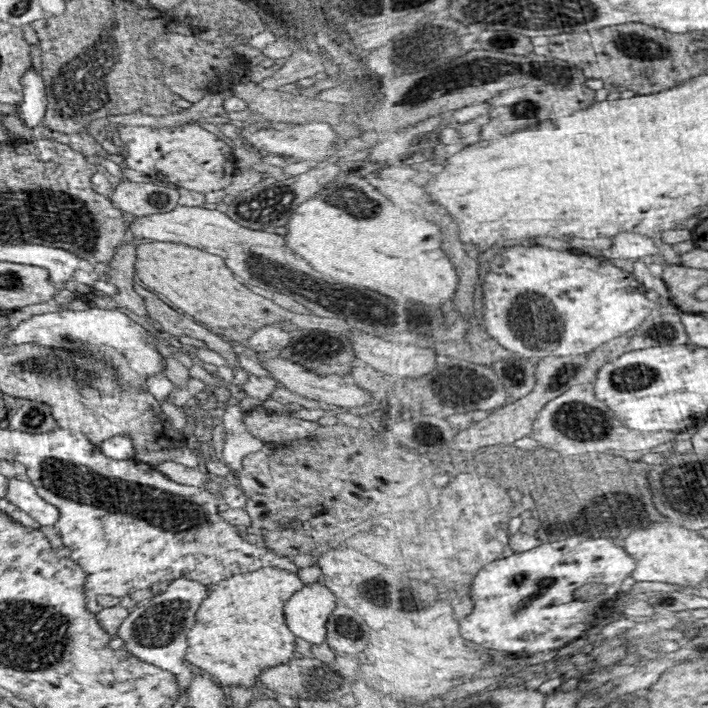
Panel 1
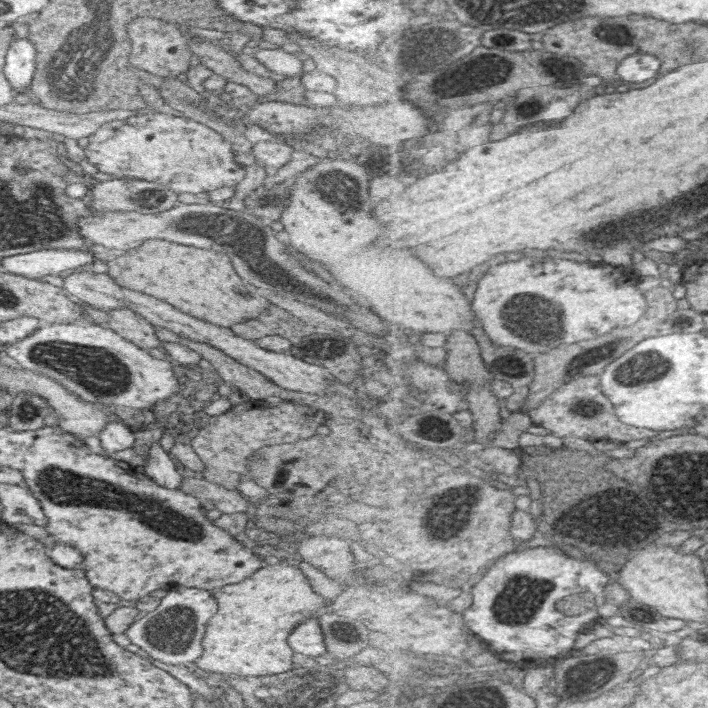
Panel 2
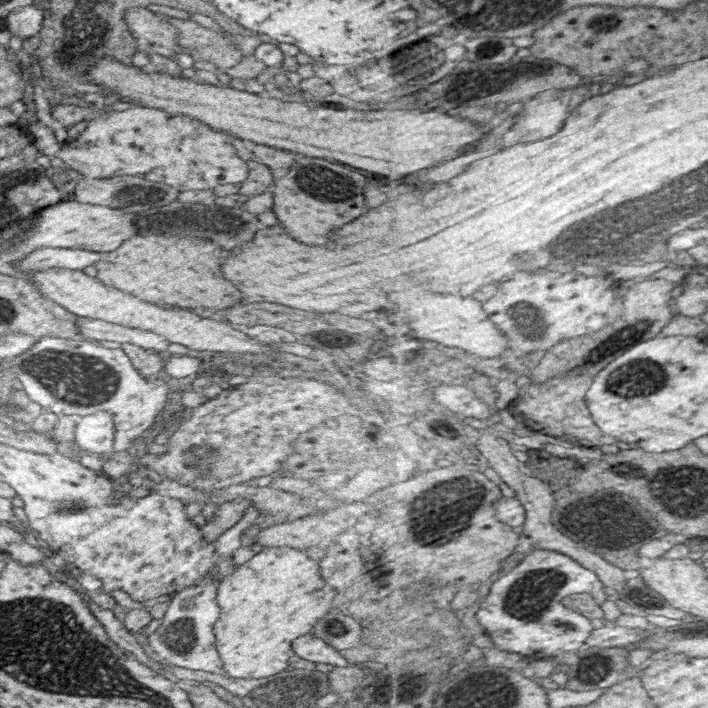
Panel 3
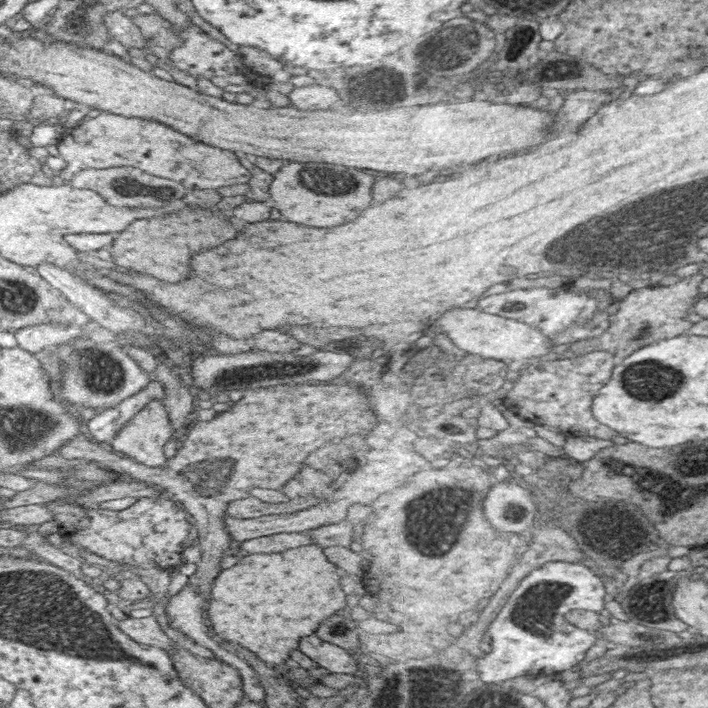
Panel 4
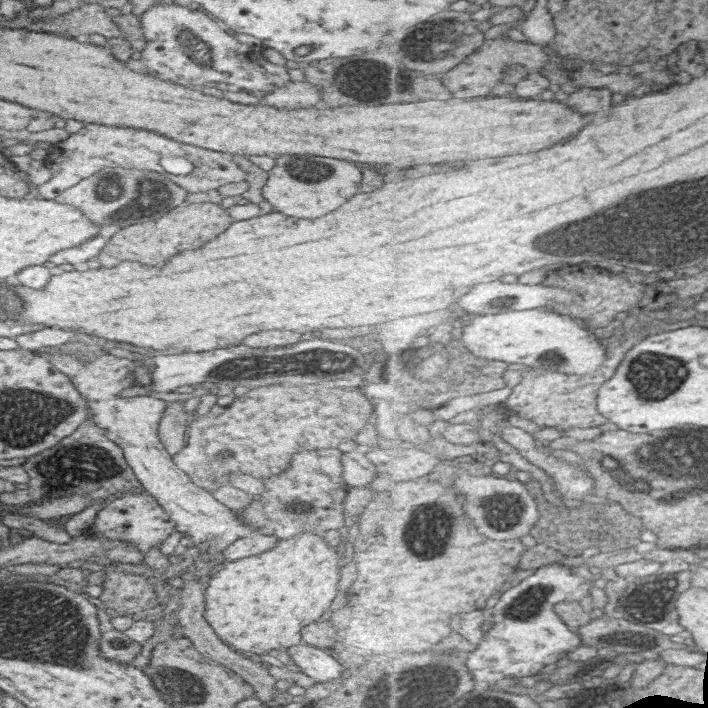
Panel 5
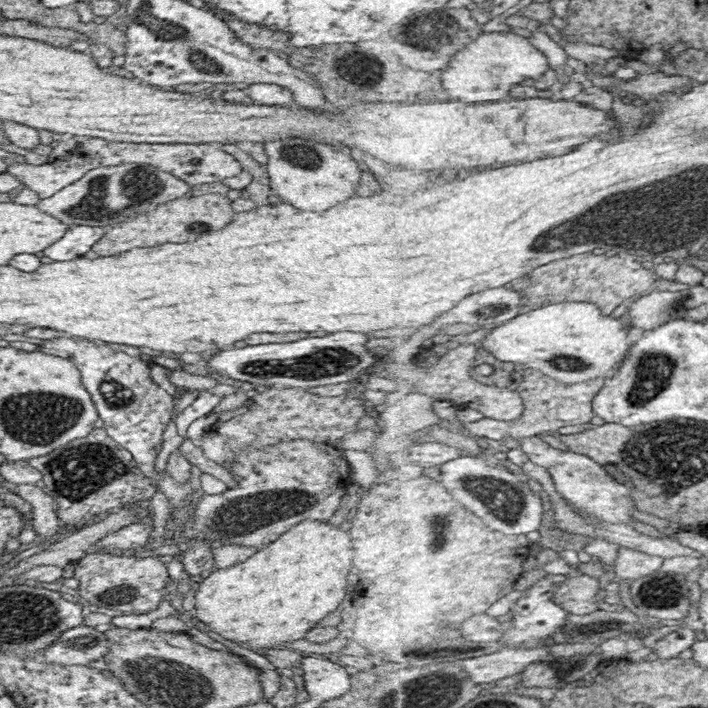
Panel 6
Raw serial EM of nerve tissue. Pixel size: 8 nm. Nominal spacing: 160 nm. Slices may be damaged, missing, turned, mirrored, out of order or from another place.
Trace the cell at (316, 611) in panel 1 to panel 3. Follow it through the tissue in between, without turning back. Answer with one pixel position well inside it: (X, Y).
(308, 647)

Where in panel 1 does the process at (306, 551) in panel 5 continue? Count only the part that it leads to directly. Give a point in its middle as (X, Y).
(240, 631)

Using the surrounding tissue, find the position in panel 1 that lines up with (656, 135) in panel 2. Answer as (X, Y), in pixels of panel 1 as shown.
(661, 140)

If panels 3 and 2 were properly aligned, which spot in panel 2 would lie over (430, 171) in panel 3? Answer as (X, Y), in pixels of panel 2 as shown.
(433, 156)

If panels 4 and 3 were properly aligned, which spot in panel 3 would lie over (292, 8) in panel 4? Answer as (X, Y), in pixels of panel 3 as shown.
(297, 0)

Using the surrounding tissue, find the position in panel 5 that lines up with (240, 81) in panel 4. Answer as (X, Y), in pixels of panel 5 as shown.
(242, 74)

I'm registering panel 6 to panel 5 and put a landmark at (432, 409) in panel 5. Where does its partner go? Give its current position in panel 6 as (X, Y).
(440, 406)

